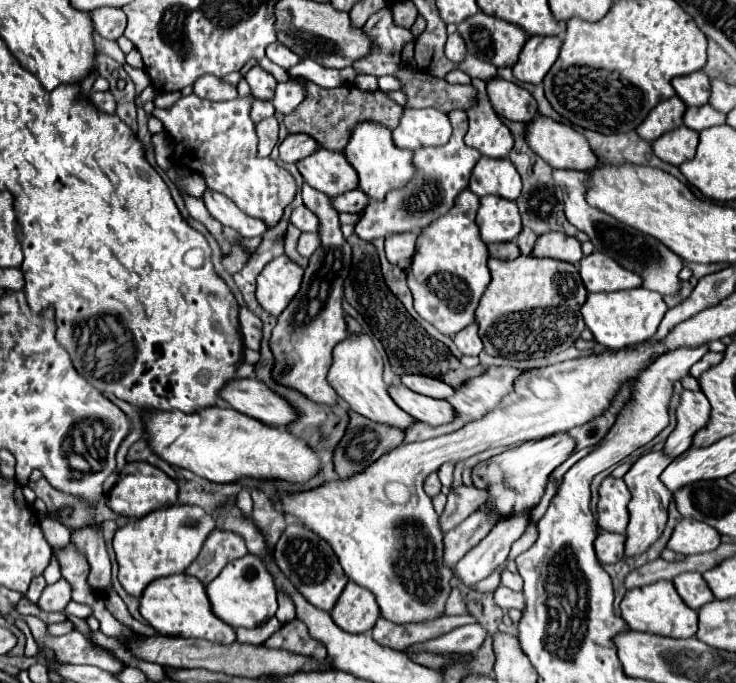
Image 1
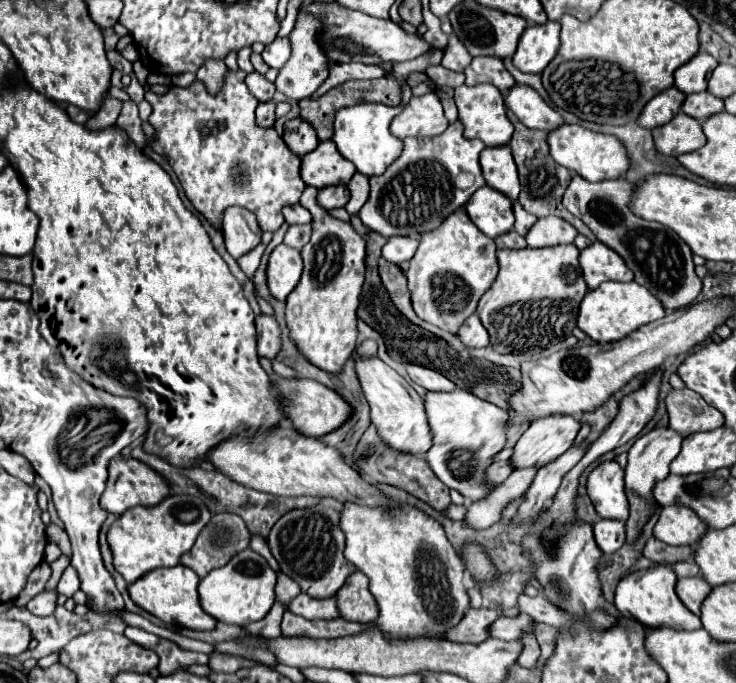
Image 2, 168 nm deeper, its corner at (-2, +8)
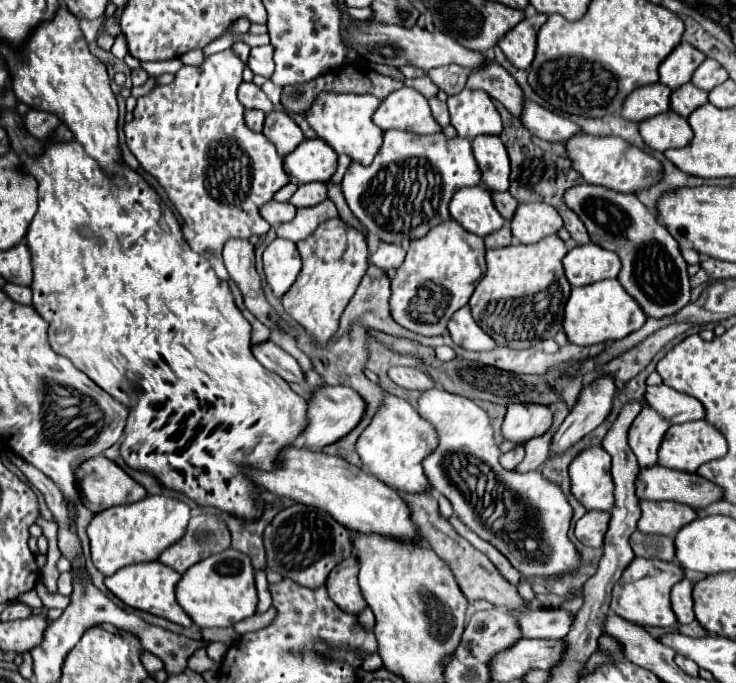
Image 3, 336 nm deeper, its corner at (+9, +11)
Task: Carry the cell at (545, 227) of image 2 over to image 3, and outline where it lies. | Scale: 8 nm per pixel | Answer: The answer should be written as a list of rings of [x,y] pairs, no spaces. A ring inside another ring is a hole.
[[[521,203],[511,219],[513,237],[517,237],[519,243],[537,243],[561,227],[563,221],[557,209],[547,203]]]

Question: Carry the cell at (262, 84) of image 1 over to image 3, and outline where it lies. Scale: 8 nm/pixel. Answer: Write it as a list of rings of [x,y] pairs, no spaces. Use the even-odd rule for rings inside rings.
[[[241,83],[239,91],[237,91],[237,97],[239,97],[239,101],[245,109],[259,109],[263,113],[273,111],[271,99],[261,91],[261,87],[257,87],[253,83]]]

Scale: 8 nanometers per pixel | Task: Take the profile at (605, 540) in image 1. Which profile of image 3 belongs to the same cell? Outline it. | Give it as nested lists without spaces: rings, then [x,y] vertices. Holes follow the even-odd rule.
[[[587,511],[575,525],[575,537],[589,547],[603,547],[603,537],[609,529],[609,511]]]

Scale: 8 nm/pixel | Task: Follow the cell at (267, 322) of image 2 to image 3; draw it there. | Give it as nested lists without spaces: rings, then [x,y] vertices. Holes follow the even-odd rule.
[[[267,341],[263,345],[255,345],[253,355],[263,367],[281,375],[287,383],[299,383],[299,385],[305,383],[305,373],[299,367],[299,363],[287,351],[277,347],[275,343]]]

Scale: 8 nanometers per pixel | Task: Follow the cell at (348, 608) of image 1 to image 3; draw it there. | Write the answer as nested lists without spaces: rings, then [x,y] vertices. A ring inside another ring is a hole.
[[[355,555],[347,557],[341,561],[327,579],[327,591],[329,597],[347,613],[361,613],[361,609],[367,607],[359,583],[357,583],[357,573],[359,573],[359,561]]]

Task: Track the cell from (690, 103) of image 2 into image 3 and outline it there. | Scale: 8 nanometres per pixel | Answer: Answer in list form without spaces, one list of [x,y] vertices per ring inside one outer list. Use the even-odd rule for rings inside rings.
[[[685,83],[671,91],[671,109],[681,117],[689,117],[697,107],[707,103],[707,93],[693,83]]]

